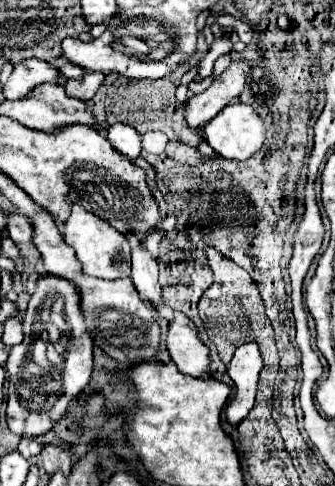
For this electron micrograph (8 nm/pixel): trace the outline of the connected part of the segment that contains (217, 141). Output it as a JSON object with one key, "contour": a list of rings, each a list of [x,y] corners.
{"contour":[[[229,104],[207,124],[205,140],[221,156],[231,160],[247,160],[265,142],[265,128],[257,112],[243,104]]]}

